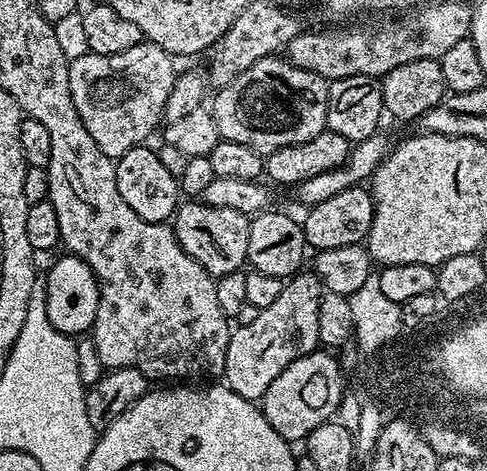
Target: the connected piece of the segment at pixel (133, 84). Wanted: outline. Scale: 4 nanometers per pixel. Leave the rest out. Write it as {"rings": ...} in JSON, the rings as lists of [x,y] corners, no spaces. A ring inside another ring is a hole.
{"rings":[[[141,42],[133,45],[133,49],[125,49],[125,53],[116,55],[92,55],[90,53],[70,60],[69,93],[73,97],[73,105],[77,105],[77,113],[81,113],[81,121],[85,121],[85,129],[89,129],[89,137],[97,141],[97,149],[109,158],[118,161],[129,149],[146,144],[147,138],[156,131],[163,119],[165,101],[169,101],[169,93],[173,93],[177,70],[176,60],[165,49],[155,43]]]}

